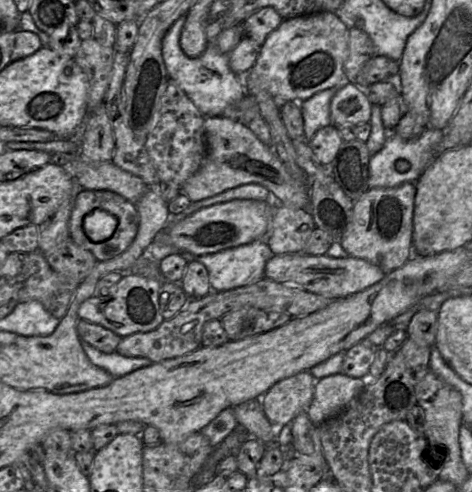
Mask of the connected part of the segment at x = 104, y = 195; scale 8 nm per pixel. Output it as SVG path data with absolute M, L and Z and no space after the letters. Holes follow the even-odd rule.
M82 190L76 196L69 220L69 238L81 248L90 251L97 261L113 259L123 253L133 242L139 224L139 213L136 205L121 195L109 190ZM94 209L102 209L118 220L114 234L103 242L92 242L83 230L84 217Z

